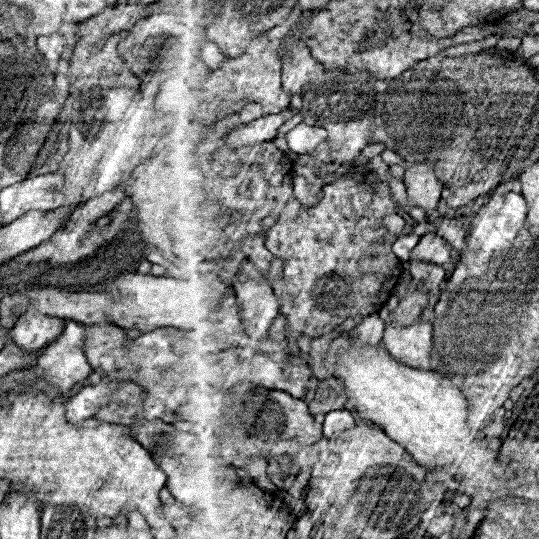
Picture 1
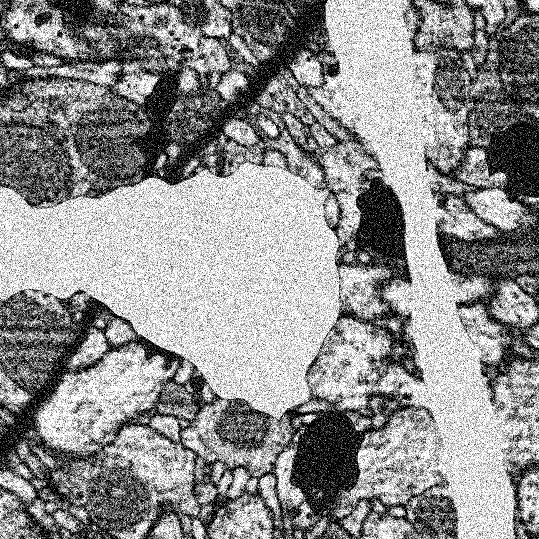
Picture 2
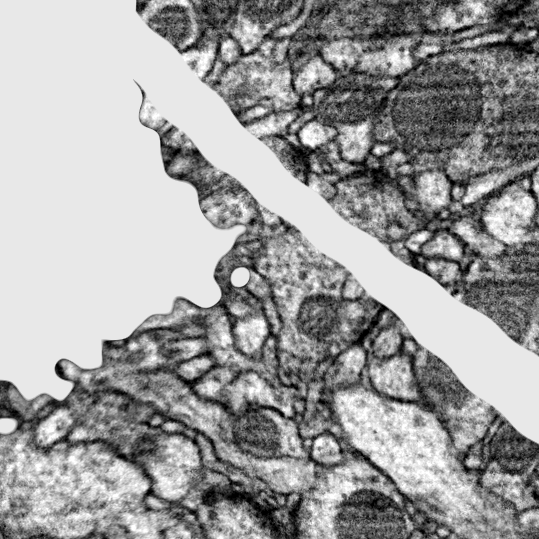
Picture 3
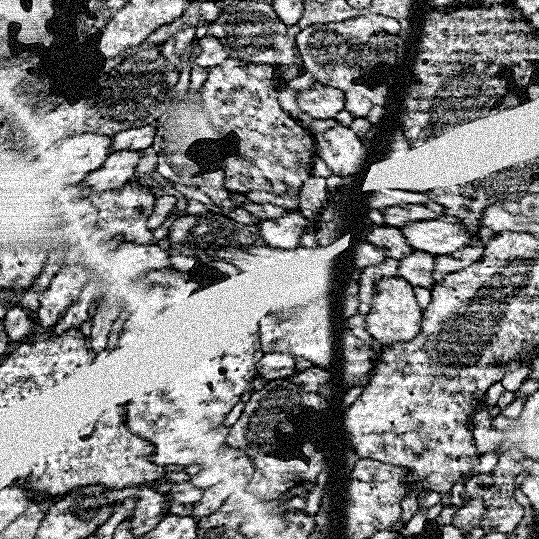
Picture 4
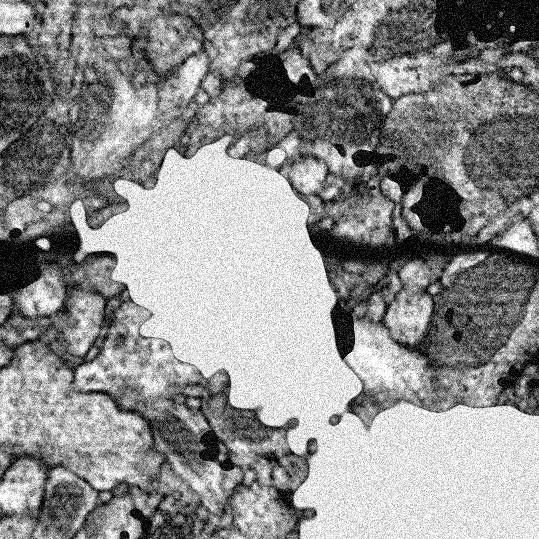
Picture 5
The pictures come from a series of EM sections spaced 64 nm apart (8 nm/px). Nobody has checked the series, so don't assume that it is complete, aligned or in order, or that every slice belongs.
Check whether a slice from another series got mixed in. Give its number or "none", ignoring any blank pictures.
none

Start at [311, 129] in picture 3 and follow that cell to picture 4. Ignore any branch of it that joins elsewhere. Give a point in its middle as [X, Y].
[344, 153]

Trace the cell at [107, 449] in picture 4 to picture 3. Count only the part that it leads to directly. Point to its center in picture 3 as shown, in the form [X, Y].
[22, 493]

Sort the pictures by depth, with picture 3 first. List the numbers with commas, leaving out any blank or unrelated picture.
3, 1, 2, 5, 4

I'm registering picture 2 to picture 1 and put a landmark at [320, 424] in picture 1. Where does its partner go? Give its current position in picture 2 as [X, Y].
[182, 429]

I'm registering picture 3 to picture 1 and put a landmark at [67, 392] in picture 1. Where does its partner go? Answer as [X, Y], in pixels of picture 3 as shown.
[39, 414]

